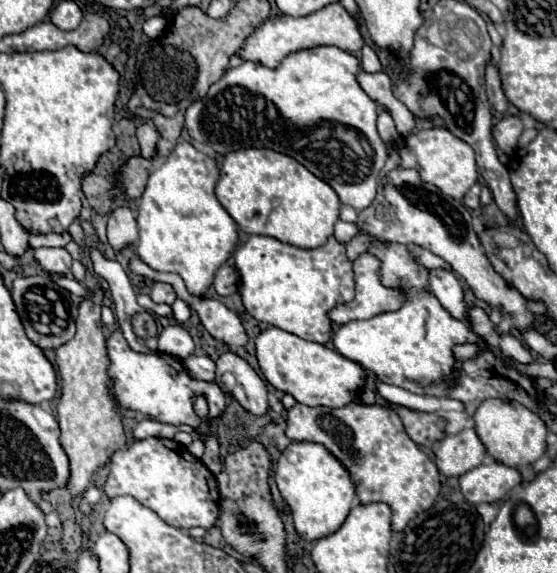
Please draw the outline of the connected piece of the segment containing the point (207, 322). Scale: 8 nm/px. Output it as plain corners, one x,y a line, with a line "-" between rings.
132,258
130,260
130,270
134,274
152,278
156,282
168,282
172,284
172,288
176,290
178,298
188,302
200,316
204,328
220,342
228,344
230,348
242,348
248,344
248,334
240,322
240,318
228,310
222,302
212,300
212,298
200,298
200,296
192,296
186,286
184,280
178,274
164,274
164,272
156,272
150,266
146,266
140,258

